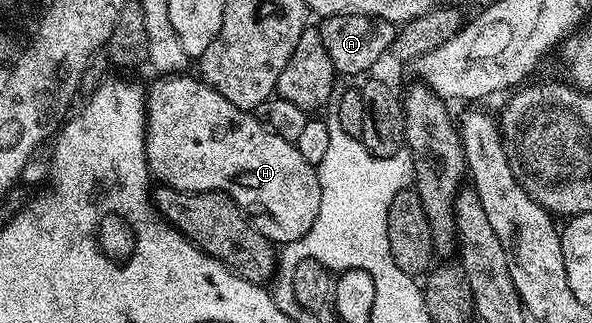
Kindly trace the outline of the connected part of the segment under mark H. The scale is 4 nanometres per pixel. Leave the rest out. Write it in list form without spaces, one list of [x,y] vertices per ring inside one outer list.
[[[161,75],[156,78],[157,82],[153,86],[148,86],[145,94],[145,154],[147,155],[150,174],[160,184],[170,185],[171,188],[179,191],[187,191],[188,193],[226,193],[241,208],[241,212],[248,217],[254,227],[267,240],[276,243],[278,246],[284,247],[290,245],[292,241],[303,239],[303,235],[307,235],[307,231],[311,231],[311,223],[315,223],[315,215],[319,215],[321,188],[319,187],[315,166],[307,163],[307,159],[303,159],[303,155],[299,155],[294,142],[279,139],[279,135],[275,135],[270,129],[263,127],[263,123],[259,123],[252,112],[235,107],[235,103],[227,103],[227,99],[223,99],[223,95],[219,95],[219,91],[215,91],[210,85],[206,85],[204,81],[196,76],[193,76],[194,78],[189,76]]]

